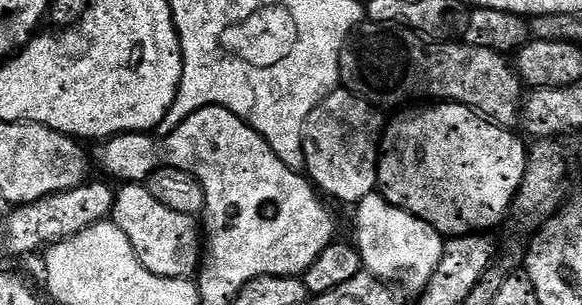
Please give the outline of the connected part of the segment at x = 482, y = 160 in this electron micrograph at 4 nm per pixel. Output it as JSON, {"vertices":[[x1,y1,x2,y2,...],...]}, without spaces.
{"vertices":[[436,103,424,107,413,117,404,117,386,129,386,145,378,166,382,195,391,205,421,217,445,238,466,237,492,231,500,220,509,216,512,200,526,175,528,149,512,134,511,128,485,119,468,105]]}

